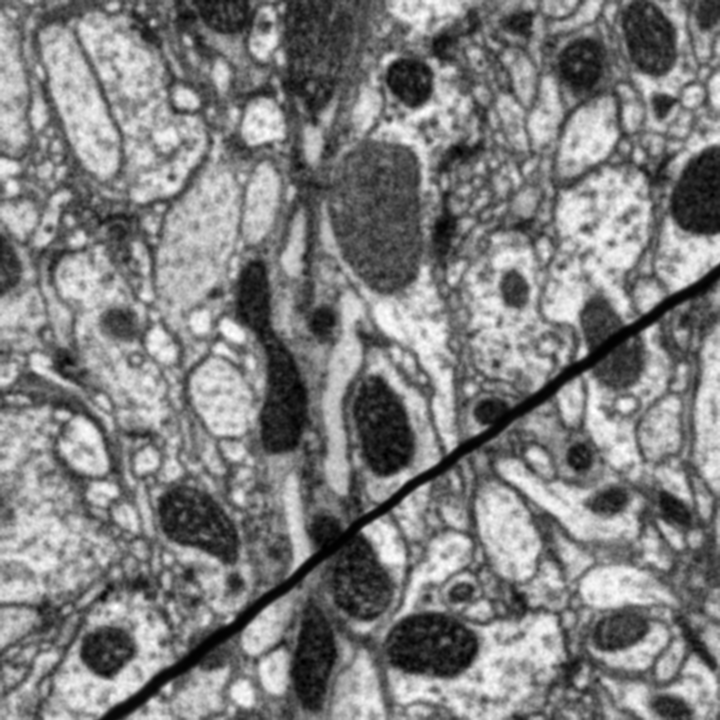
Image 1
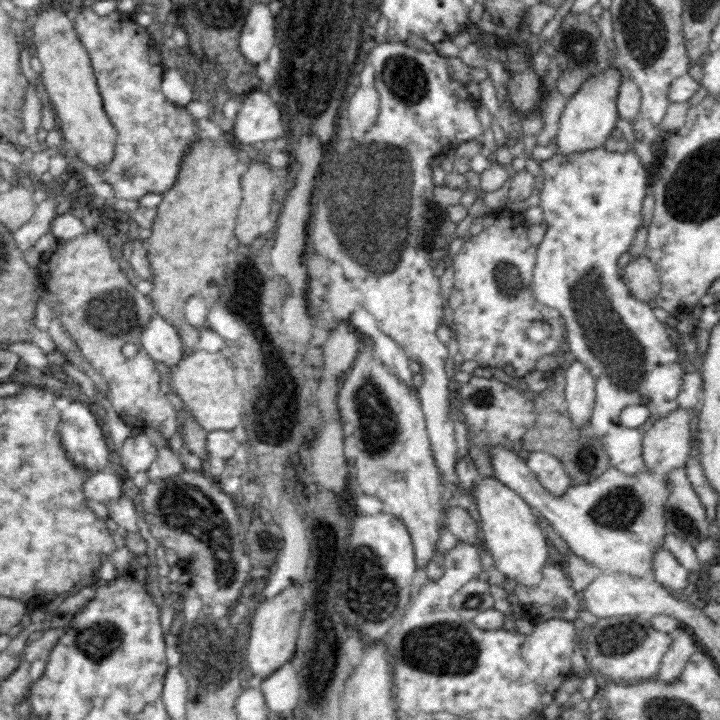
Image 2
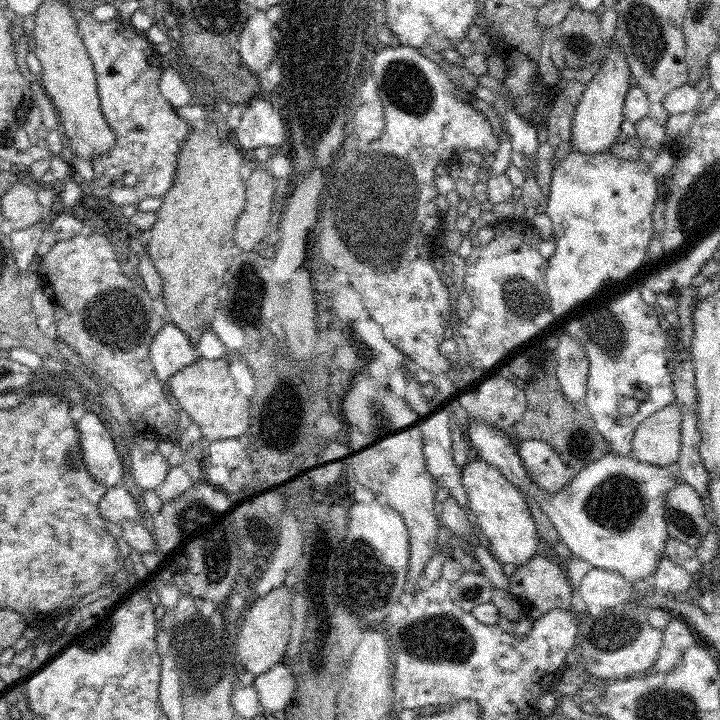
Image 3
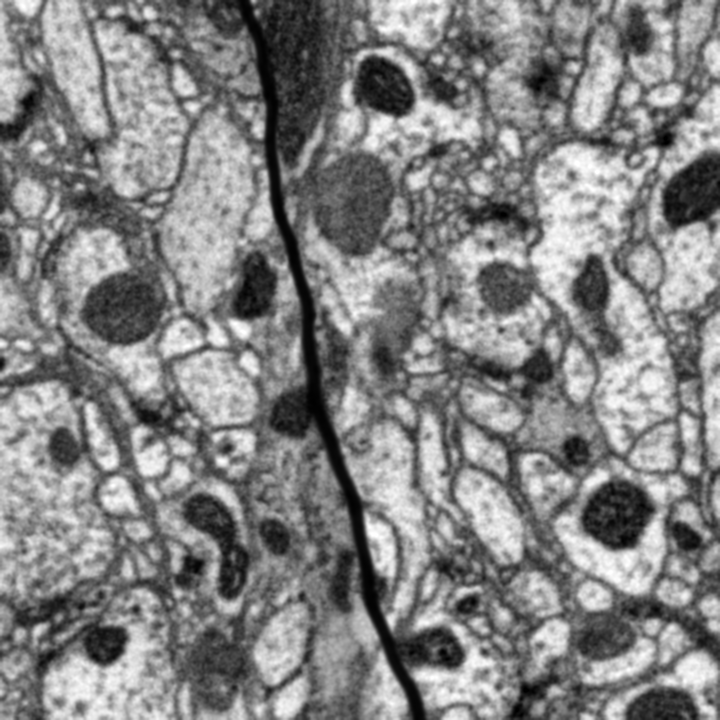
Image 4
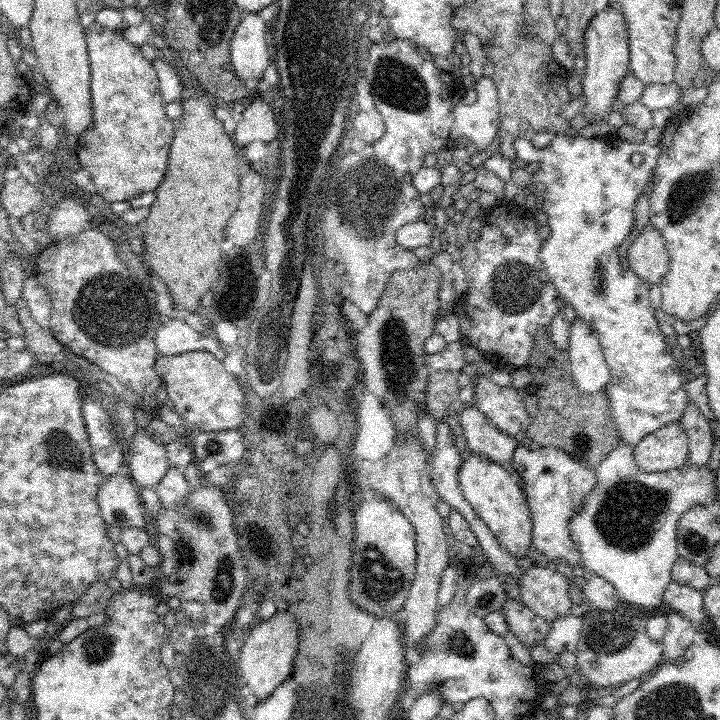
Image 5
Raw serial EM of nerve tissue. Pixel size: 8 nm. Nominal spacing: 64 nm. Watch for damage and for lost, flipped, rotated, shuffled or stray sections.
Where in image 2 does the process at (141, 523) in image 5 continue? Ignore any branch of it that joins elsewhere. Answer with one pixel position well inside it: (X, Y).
(103, 486)

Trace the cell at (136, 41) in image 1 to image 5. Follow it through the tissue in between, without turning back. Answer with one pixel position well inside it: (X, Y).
(127, 152)

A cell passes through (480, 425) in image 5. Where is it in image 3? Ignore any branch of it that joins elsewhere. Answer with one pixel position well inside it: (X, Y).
(613, 515)

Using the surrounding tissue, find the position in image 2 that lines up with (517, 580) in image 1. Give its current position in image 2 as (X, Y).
(524, 589)

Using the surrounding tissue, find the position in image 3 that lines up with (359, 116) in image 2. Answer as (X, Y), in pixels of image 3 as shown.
(364, 123)

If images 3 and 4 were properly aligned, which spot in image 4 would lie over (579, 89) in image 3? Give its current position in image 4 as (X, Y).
(569, 83)

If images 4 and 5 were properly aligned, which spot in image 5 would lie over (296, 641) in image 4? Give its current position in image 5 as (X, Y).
(284, 644)

